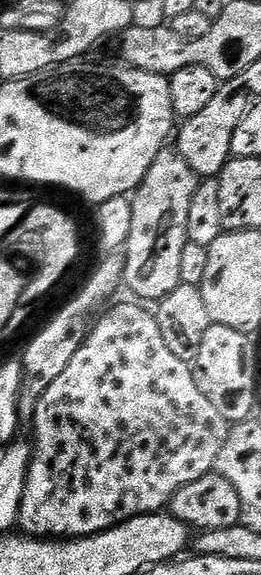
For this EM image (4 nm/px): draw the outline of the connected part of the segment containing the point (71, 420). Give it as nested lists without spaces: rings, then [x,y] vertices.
[[[113,304],[89,328],[88,336],[80,344],[78,351],[74,351],[74,359],[70,359],[66,371],[62,371],[62,375],[58,375],[58,379],[54,379],[54,383],[46,387],[46,395],[42,395],[38,407],[30,415],[30,421],[36,428],[36,441],[34,440],[34,452],[28,468],[26,487],[22,491],[18,522],[21,534],[45,539],[75,539],[105,533],[107,529],[121,525],[132,517],[161,512],[171,502],[172,496],[182,487],[186,487],[186,483],[194,483],[194,479],[202,479],[202,475],[213,472],[216,468],[218,455],[222,447],[226,447],[230,422],[222,415],[222,411],[218,411],[218,407],[214,407],[214,403],[210,403],[210,399],[206,399],[206,395],[202,395],[193,366],[178,359],[178,355],[174,355],[174,351],[166,347],[166,339],[162,339],[162,331],[158,328],[155,312],[143,304],[132,304],[136,305]]]

